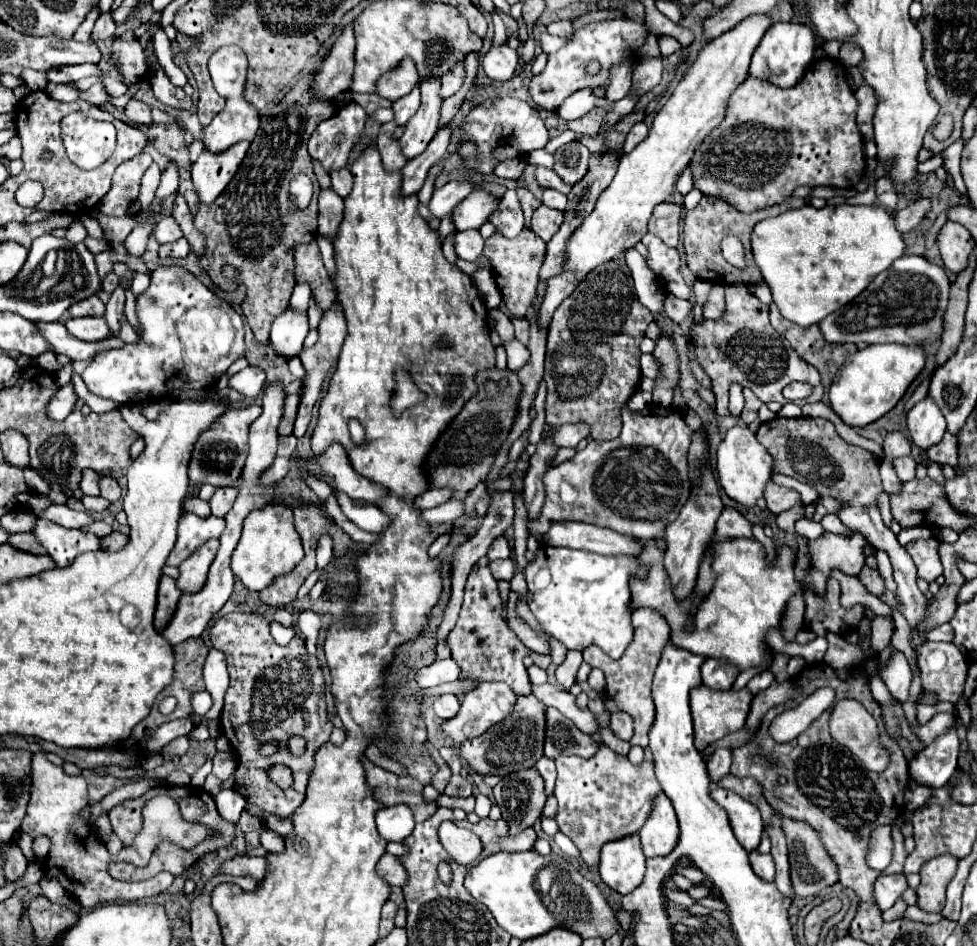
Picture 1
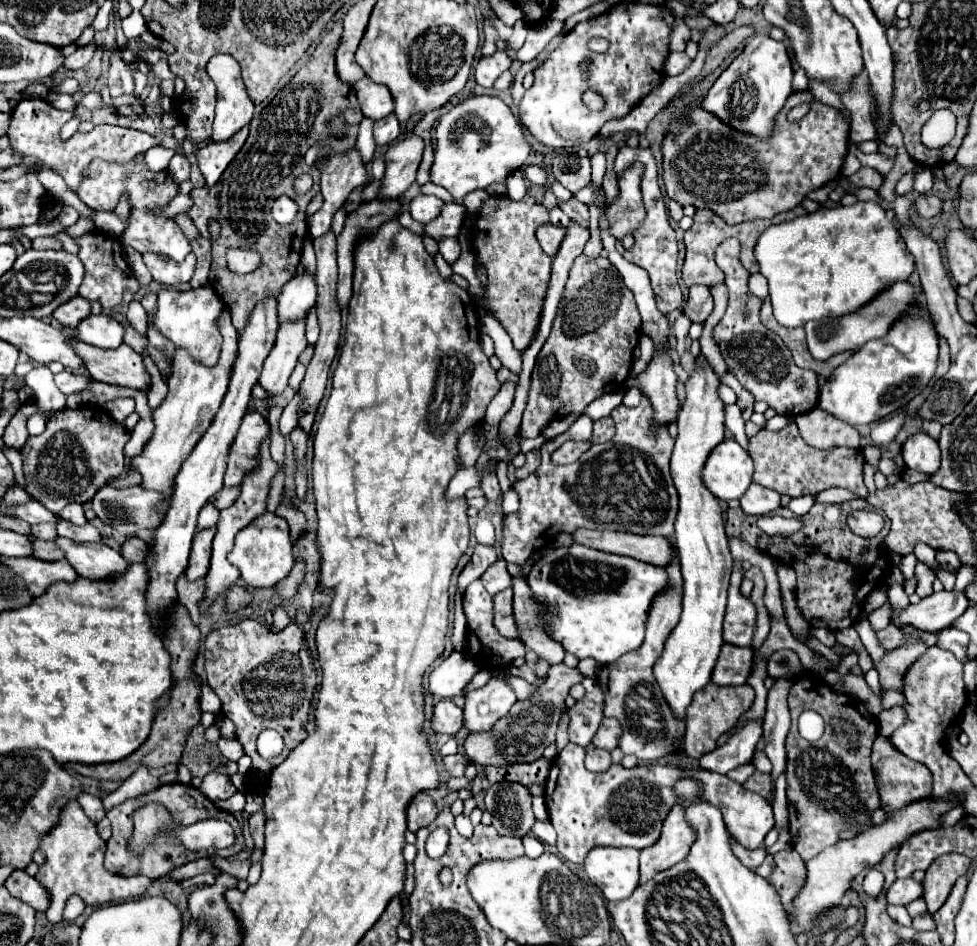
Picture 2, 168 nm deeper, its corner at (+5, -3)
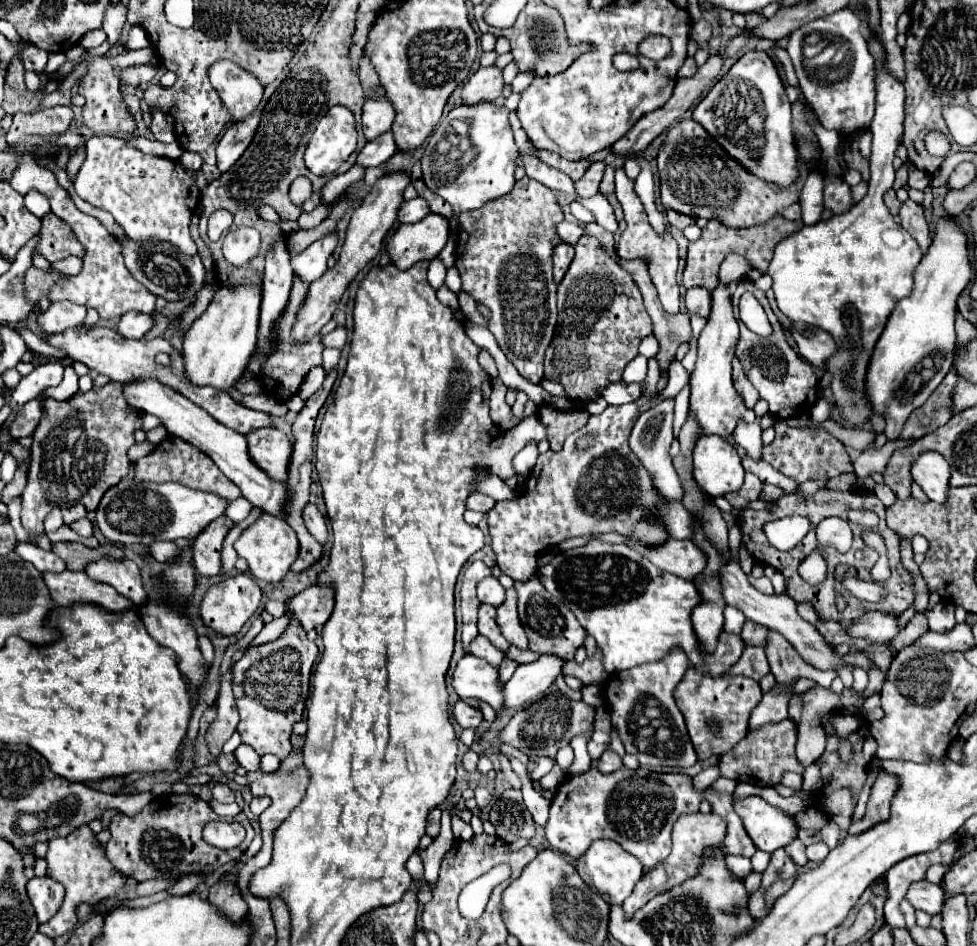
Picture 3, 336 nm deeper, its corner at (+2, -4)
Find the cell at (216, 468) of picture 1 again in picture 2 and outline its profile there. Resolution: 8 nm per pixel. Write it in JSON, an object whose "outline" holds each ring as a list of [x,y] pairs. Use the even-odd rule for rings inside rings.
{"outline":[[[247,412],[243,416],[237,438],[231,444],[229,456],[227,456],[227,476],[225,476],[227,488],[237,486],[243,474],[255,468],[257,444],[261,444],[261,440],[265,438],[265,432],[269,432],[269,424],[259,412]]]}

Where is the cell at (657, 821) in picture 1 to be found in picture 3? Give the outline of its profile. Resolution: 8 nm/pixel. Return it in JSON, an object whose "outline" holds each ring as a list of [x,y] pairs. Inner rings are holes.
{"outline":[[[690,813],[684,817],[678,817],[678,821],[674,823],[674,831],[672,831],[672,853],[658,863],[654,869],[650,869],[634,887],[632,895],[622,903],[624,909],[624,917],[632,919],[636,915],[638,909],[642,909],[652,897],[666,893],[668,889],[682,885],[686,879],[692,879],[694,875],[698,875],[698,869],[702,867],[704,861],[704,851],[706,849],[714,849],[714,847],[724,847],[724,835],[726,835],[726,821],[714,813]]]}

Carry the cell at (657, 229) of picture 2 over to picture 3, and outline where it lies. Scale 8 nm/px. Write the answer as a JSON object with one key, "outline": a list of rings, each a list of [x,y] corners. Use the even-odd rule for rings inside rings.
{"outline":[[[624,169],[616,171],[616,197],[624,209],[624,219],[626,219],[626,229],[620,235],[616,253],[620,259],[644,259],[648,257],[648,269],[650,269],[650,279],[658,291],[660,303],[664,307],[666,313],[674,315],[680,311],[680,289],[678,289],[678,281],[676,281],[676,271],[678,271],[678,245],[674,241],[674,237],[670,233],[666,235],[658,235],[646,217],[646,211],[634,191],[634,181],[630,181],[624,173]]]}

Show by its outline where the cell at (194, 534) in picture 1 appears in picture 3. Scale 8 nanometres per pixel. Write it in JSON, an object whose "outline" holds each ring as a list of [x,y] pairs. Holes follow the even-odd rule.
{"outline":[[[238,497],[236,501],[232,501],[232,503],[228,505],[226,515],[228,515],[232,521],[240,523],[240,521],[244,521],[244,519],[248,517],[250,511],[252,511],[252,503],[250,503],[248,499],[244,499],[244,497]]]}

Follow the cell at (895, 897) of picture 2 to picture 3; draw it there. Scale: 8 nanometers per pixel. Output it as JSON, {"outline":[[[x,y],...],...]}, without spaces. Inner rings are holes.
{"outline":[[[920,881],[908,889],[906,899],[912,903],[914,909],[922,909],[928,915],[942,913],[944,907],[944,891],[940,885],[934,885],[930,881]]]}

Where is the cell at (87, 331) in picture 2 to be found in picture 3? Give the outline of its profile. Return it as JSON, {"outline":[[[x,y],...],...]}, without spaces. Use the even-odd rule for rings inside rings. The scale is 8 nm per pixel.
{"outline":[[[128,311],[120,317],[120,335],[126,339],[142,339],[152,329],[152,315]]]}

